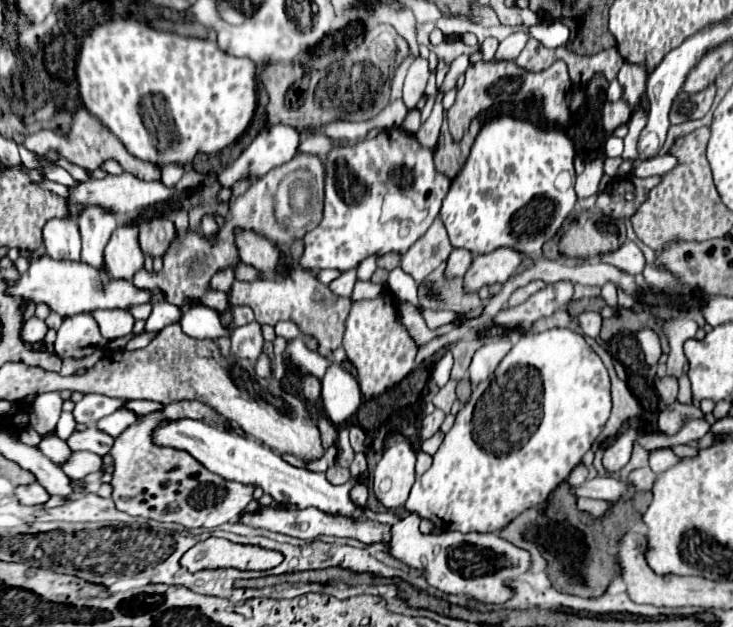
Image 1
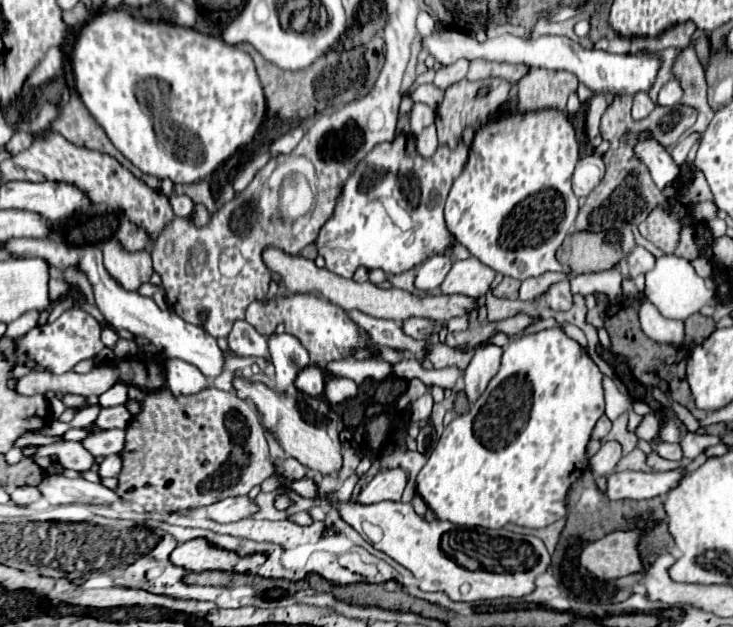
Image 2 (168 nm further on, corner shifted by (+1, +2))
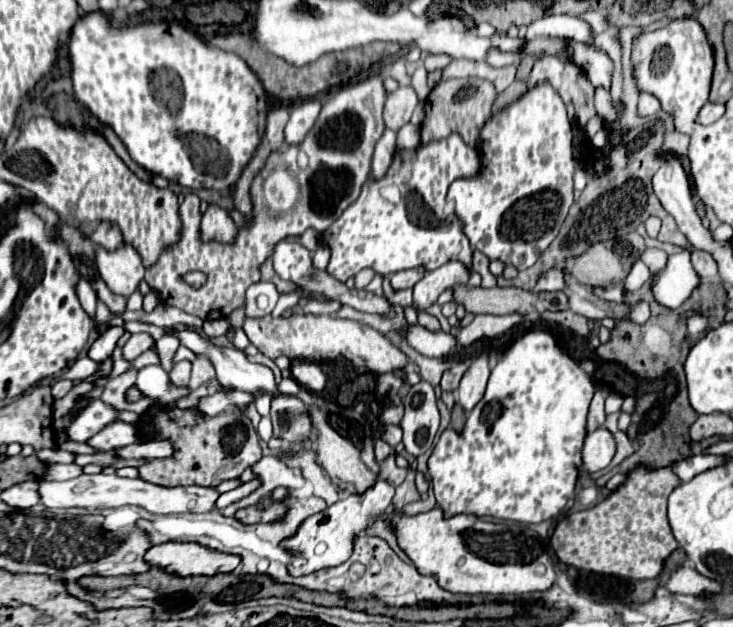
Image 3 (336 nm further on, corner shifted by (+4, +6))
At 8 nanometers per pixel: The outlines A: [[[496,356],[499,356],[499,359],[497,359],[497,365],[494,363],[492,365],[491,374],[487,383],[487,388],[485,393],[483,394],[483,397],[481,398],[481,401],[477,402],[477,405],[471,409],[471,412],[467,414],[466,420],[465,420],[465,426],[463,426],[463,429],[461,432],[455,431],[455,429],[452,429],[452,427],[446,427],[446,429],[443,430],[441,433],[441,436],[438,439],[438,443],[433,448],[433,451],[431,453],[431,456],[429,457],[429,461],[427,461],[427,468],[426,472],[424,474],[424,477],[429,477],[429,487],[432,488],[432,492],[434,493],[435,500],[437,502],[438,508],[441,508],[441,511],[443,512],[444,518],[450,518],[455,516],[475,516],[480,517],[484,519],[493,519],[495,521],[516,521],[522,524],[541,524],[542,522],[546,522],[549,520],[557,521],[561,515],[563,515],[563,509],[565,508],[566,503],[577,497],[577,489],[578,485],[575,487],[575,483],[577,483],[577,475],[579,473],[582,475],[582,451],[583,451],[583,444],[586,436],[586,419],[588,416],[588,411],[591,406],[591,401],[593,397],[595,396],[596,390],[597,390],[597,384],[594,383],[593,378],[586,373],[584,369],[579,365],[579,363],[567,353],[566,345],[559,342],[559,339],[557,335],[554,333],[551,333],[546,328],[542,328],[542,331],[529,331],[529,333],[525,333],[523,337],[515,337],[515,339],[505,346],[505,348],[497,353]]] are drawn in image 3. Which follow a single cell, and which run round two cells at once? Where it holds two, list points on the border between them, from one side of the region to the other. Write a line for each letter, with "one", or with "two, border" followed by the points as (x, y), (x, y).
A: one

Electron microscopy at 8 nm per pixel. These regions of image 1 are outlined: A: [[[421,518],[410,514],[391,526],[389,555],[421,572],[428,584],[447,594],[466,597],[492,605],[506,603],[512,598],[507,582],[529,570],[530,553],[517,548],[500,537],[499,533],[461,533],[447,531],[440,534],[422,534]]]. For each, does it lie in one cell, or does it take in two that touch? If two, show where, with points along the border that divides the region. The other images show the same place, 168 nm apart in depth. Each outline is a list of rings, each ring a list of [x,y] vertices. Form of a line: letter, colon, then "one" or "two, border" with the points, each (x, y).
A: one

